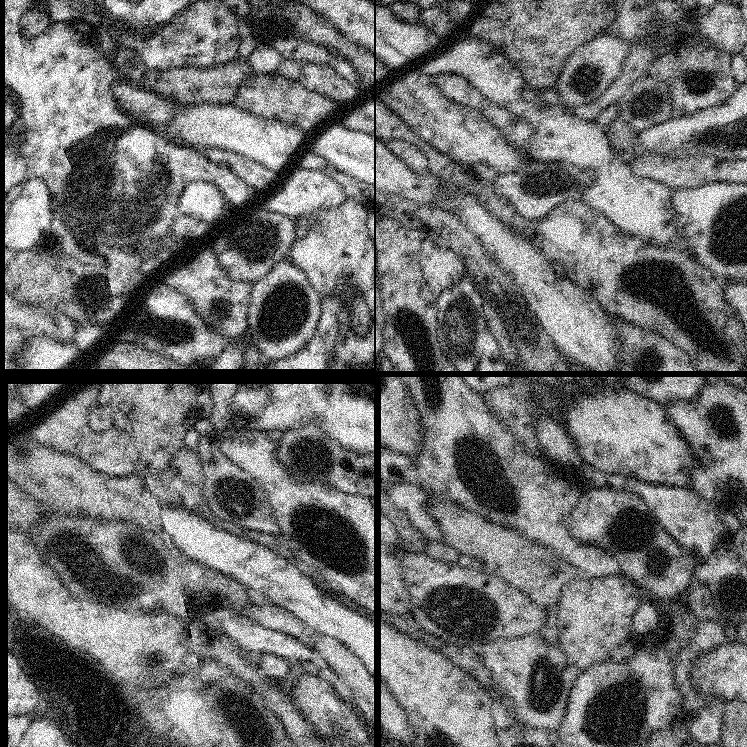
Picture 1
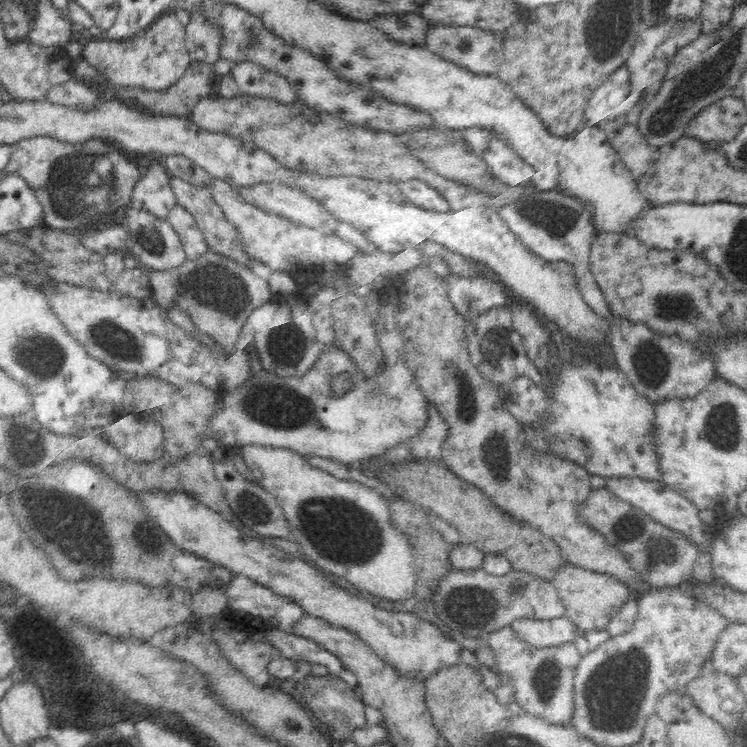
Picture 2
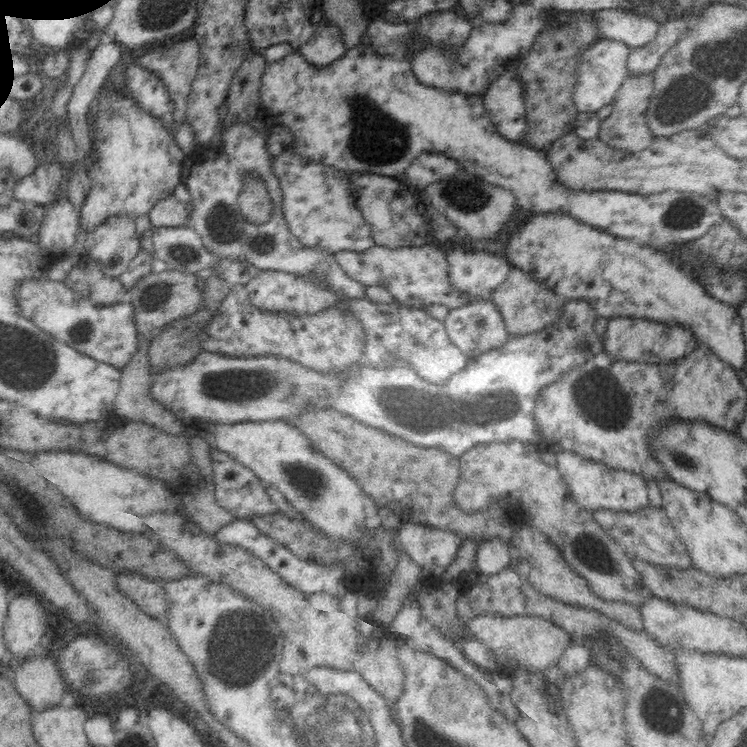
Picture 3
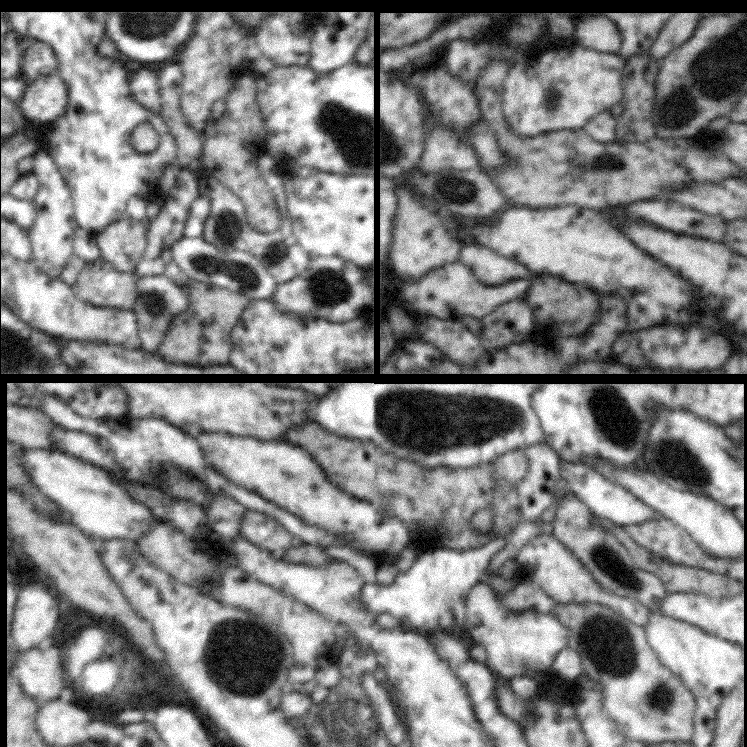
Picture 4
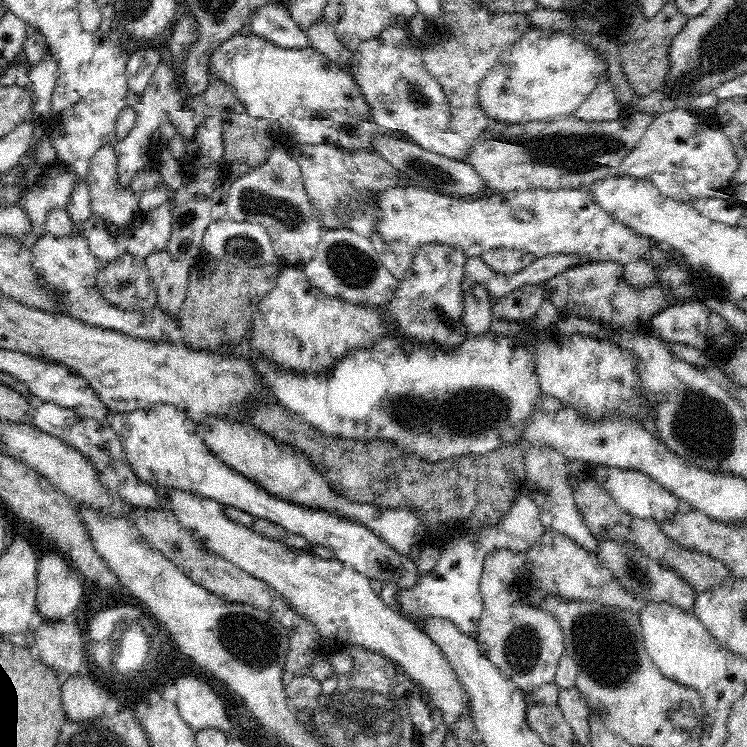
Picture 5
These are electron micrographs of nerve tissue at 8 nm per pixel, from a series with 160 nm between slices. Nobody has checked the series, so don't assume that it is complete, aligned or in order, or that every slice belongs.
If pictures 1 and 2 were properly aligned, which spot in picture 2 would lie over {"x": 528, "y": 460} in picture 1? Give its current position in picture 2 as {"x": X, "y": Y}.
{"x": 542, "y": 458}

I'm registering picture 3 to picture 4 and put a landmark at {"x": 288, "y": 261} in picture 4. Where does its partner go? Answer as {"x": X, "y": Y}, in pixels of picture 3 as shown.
{"x": 279, "y": 248}

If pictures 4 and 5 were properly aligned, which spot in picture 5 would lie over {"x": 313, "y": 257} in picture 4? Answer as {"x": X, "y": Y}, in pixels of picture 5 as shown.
{"x": 330, "y": 234}

